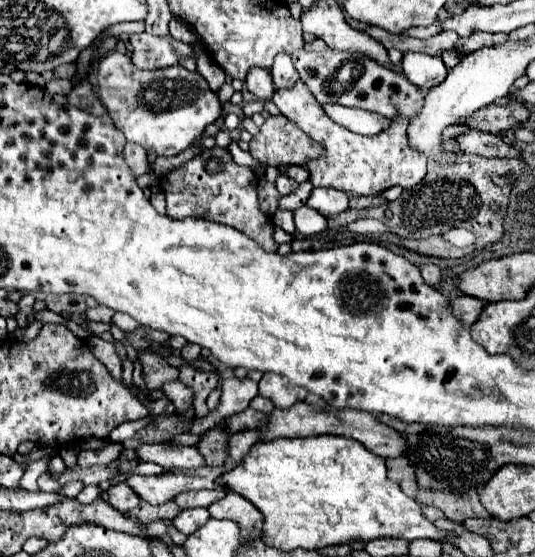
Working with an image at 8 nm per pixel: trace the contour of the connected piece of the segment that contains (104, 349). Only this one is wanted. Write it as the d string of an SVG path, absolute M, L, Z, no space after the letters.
M90 336L87 342L94 356L96 356L96 358L98 358L98 360L100 360L100 362L102 362L106 366L106 368L108 368L108 371L110 372L112 377L122 382L121 360L116 352L113 343L104 341L95 336Z

